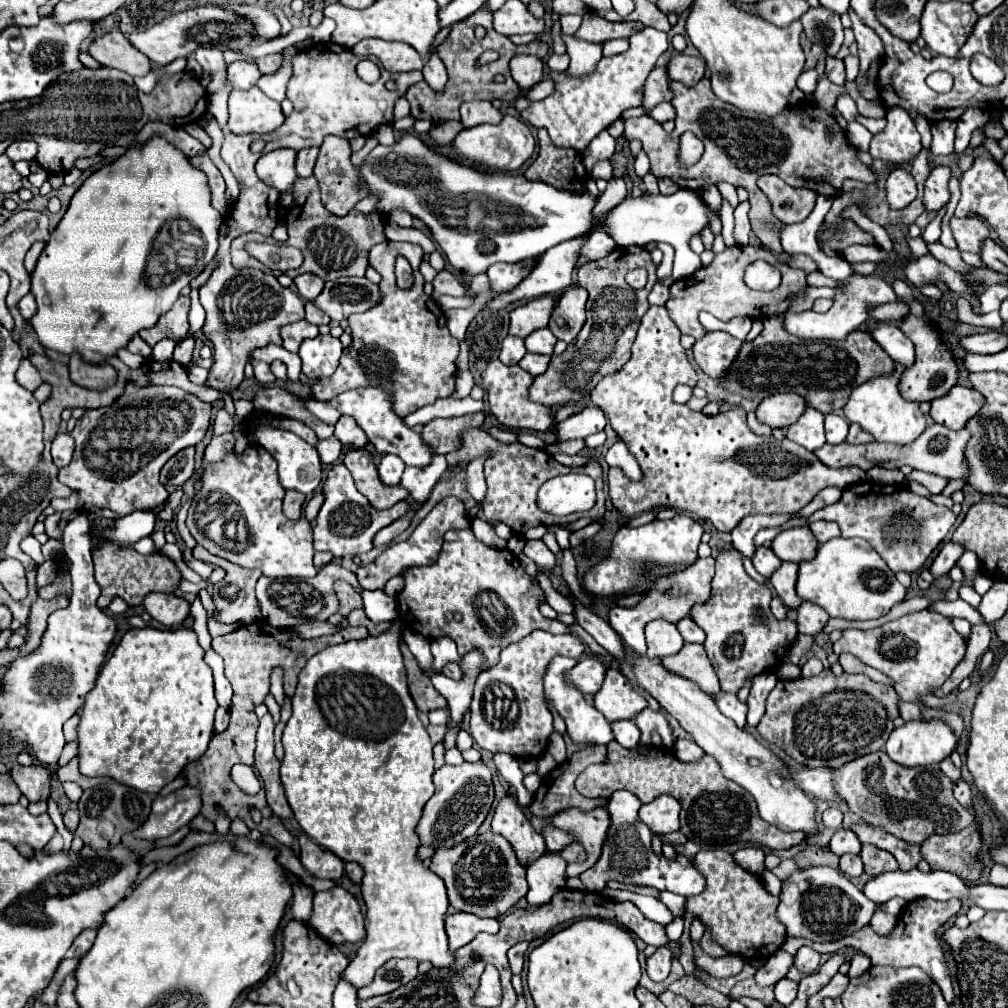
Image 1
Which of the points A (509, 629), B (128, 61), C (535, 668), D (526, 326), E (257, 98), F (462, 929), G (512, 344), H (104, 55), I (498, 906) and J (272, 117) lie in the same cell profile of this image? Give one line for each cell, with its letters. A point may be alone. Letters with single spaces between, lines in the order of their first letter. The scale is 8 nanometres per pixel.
A
B H
C
D
E J
F
G
I

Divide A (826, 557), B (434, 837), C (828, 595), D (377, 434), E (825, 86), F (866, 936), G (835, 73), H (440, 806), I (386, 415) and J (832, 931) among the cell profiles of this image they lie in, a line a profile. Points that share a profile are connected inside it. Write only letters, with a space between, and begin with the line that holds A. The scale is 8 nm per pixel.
A C
B H
D I
E
F
G
J

